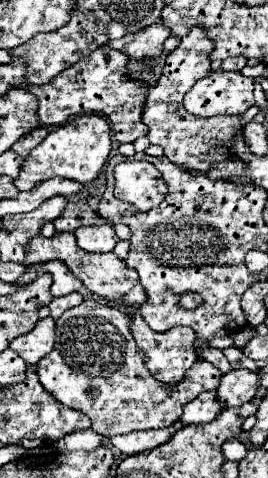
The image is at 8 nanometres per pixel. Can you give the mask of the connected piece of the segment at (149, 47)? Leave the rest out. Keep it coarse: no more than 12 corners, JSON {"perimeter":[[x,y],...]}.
{"perimeter":[[162,23],[126,35],[108,47],[144,61],[160,57],[170,31]]}

